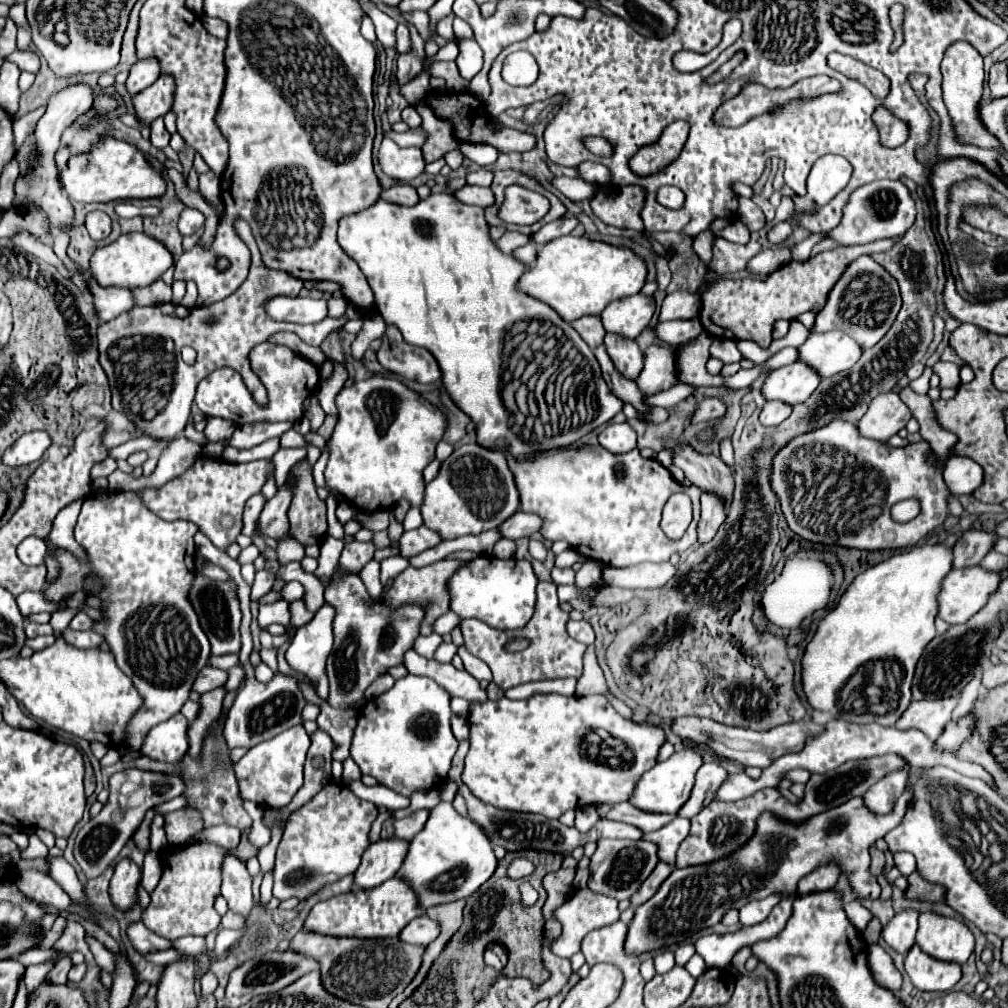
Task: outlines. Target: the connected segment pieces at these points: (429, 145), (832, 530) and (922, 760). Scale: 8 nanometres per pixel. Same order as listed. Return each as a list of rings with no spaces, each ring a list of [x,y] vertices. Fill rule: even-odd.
[[[419,102],[415,106],[415,110],[419,112],[419,116],[423,118],[423,128],[427,130],[429,138],[425,142],[425,146],[421,148],[423,150],[423,158],[425,162],[435,162],[439,158],[443,158],[447,152],[459,148],[455,136],[453,136],[453,130],[449,126],[449,122],[445,120],[439,120],[433,110],[425,104],[425,102]]]
[[[833,420],[833,424],[827,424],[825,428],[817,428],[813,432],[807,432],[807,434],[801,434],[797,436],[797,440],[789,440],[789,444],[785,444],[785,448],[781,448],[781,452],[777,452],[777,456],[773,458],[773,470],[771,470],[771,476],[769,480],[773,480],[773,492],[777,492],[779,496],[779,502],[781,502],[781,510],[783,510],[783,516],[787,520],[787,526],[801,538],[809,540],[809,542],[821,542],[821,544],[839,544],[839,546],[847,546],[847,548],[859,548],[859,550],[883,550],[883,548],[909,548],[909,546],[915,546],[921,538],[925,538],[929,532],[933,532],[939,524],[943,524],[943,520],[947,518],[947,496],[949,496],[949,488],[945,486],[943,482],[943,468],[935,466],[933,460],[929,458],[931,454],[931,446],[927,442],[913,442],[913,444],[907,444],[903,448],[891,448],[887,446],[885,442],[877,442],[877,440],[871,440],[871,438],[865,438],[859,434],[857,426],[855,424],[849,424],[849,422],[843,422],[843,420]],[[903,498],[919,498],[921,500],[921,514],[907,522],[907,524],[897,524],[891,520],[891,506],[897,504],[899,500]]]
[[[833,720],[833,722],[829,722],[825,726],[825,732],[821,736],[809,738],[807,744],[805,744],[805,748],[801,752],[797,752],[797,754],[785,754],[785,756],[777,758],[769,768],[763,770],[763,774],[757,780],[749,778],[745,773],[731,774],[729,780],[719,788],[719,794],[717,794],[715,800],[734,802],[747,798],[747,796],[755,794],[757,790],[761,790],[765,786],[777,786],[783,780],[783,774],[787,774],[789,770],[795,770],[795,768],[805,768],[805,770],[809,770],[813,774],[825,774],[829,770],[839,768],[847,760],[861,760],[861,758],[883,756],[883,754],[899,754],[899,756],[903,756],[911,764],[911,768],[943,764],[943,766],[949,766],[949,768],[953,768],[953,770],[957,770],[961,774],[973,776],[973,778],[981,778],[989,786],[993,786],[991,776],[979,764],[957,760],[957,758],[949,756],[947,752],[937,752],[937,744],[933,740],[929,740],[923,732],[915,730],[915,728],[899,730],[895,726],[881,726],[881,724],[873,724],[873,722],[871,724],[853,724],[853,722]]]

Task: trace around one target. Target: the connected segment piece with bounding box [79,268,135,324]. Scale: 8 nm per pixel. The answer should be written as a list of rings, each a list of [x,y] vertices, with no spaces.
[[[79,268],[85,274],[85,282],[87,282],[87,290],[91,294],[91,304],[97,312],[99,322],[107,322],[109,318],[125,312],[127,308],[133,308],[133,296],[129,294],[129,290],[125,288],[117,288],[117,286],[99,286],[91,274],[87,274],[83,268]]]

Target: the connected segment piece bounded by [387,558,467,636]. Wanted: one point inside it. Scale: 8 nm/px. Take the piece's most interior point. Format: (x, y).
(430, 584)

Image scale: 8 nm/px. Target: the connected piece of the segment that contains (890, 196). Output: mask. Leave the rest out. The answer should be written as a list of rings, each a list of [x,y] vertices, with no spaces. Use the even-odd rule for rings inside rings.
[[[877,180],[857,188],[843,210],[843,220],[829,234],[841,246],[867,244],[879,238],[901,238],[915,222],[917,210],[909,188],[899,180]]]

